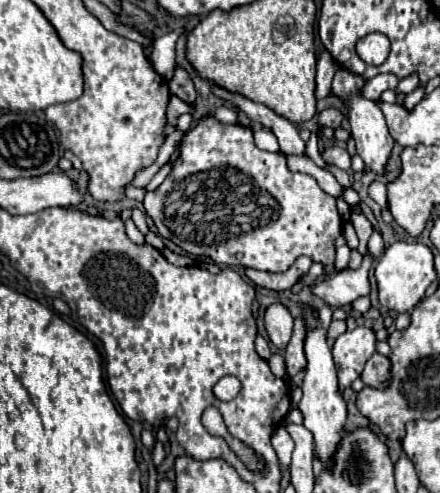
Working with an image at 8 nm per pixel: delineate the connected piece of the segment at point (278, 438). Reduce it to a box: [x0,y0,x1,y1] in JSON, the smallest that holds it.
[271,426,293,474]

